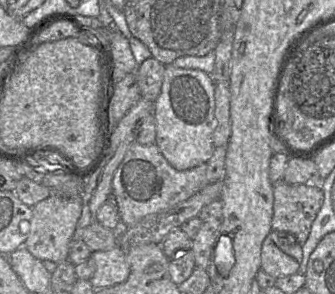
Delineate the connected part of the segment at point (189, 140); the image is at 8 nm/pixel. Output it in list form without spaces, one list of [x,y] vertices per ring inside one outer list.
[[[166,65],[161,92],[154,102],[156,141],[162,155],[178,171],[192,169],[211,158],[214,150],[215,82],[211,75],[197,69],[181,69]]]

